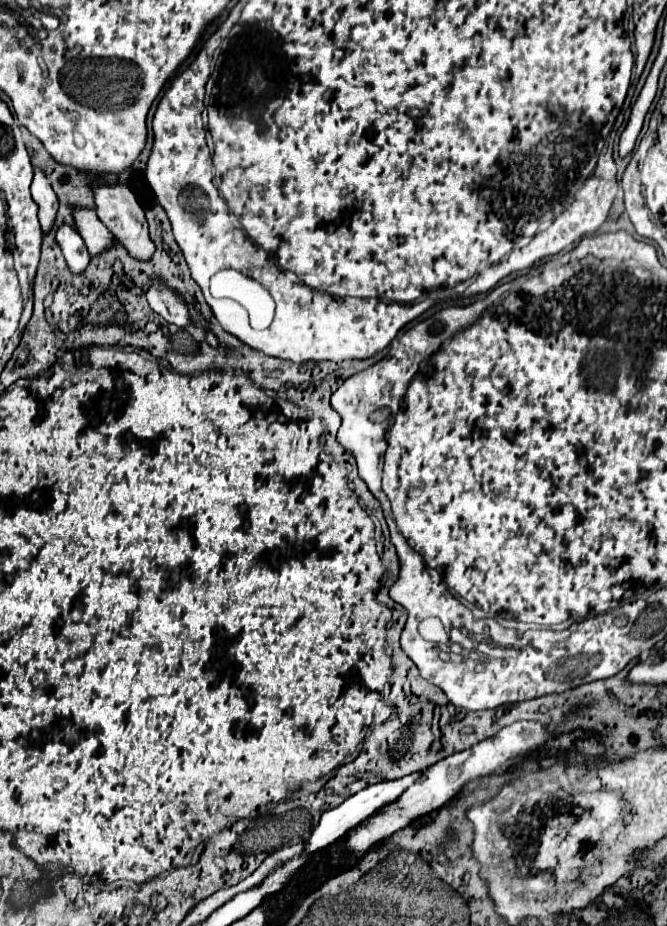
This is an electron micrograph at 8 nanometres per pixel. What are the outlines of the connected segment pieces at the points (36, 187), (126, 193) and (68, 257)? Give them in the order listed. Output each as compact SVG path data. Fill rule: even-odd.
M35 168L35 178L31 184L31 196L33 200L39 204L39 222L45 234L51 232L53 224L55 224L55 216L59 210L59 200L57 194L53 192L53 188L49 186L45 174L41 174L41 170Z
M95 184L95 198L97 198L97 216L99 216L99 220L123 244L123 248L129 252L129 256L137 258L139 262L151 262L151 258L155 254L155 244L153 244L153 240L149 238L149 232L147 232L145 210L137 202L131 188L125 186L125 184L117 184L117 186Z
M71 226L57 228L57 244L63 250L65 262L73 274L83 274L91 262L91 254L87 252L87 246L83 244L83 238L79 232Z

